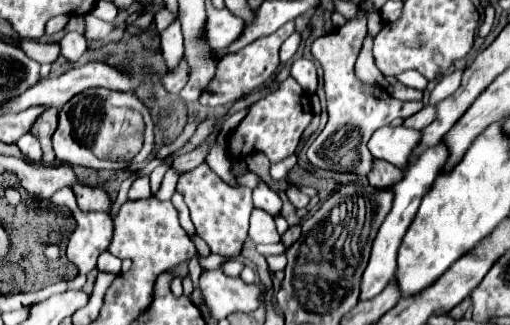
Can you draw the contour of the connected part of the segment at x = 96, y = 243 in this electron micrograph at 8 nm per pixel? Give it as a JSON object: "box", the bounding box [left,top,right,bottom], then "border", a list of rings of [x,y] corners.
{"box":[51,187,113,275],"border":[[[69,187],[57,191],[51,197],[51,201],[59,207],[69,207],[77,221],[77,227],[67,245],[67,259],[73,265],[77,265],[81,275],[87,275],[89,271],[95,269],[97,257],[107,249],[107,243],[111,243],[111,235],[113,235],[111,215],[103,211],[95,211],[95,213],[81,211]]]}

